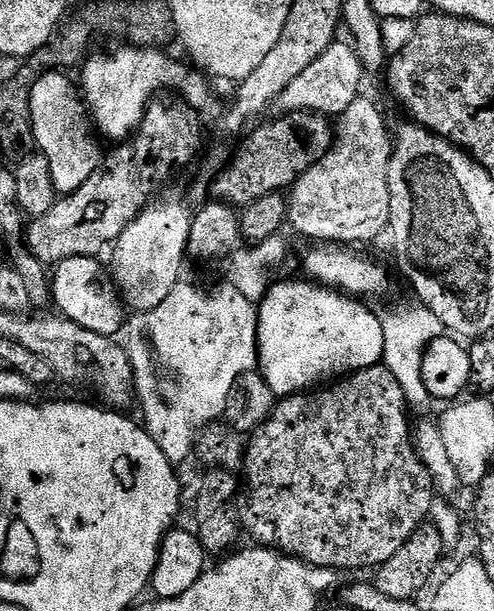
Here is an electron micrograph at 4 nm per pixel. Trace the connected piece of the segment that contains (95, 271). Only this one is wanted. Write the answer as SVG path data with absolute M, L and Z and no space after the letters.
M72 256L61 260L52 275L52 297L56 309L84 329L104 336L118 335L124 327L127 314L120 293L110 273L92 256Z

